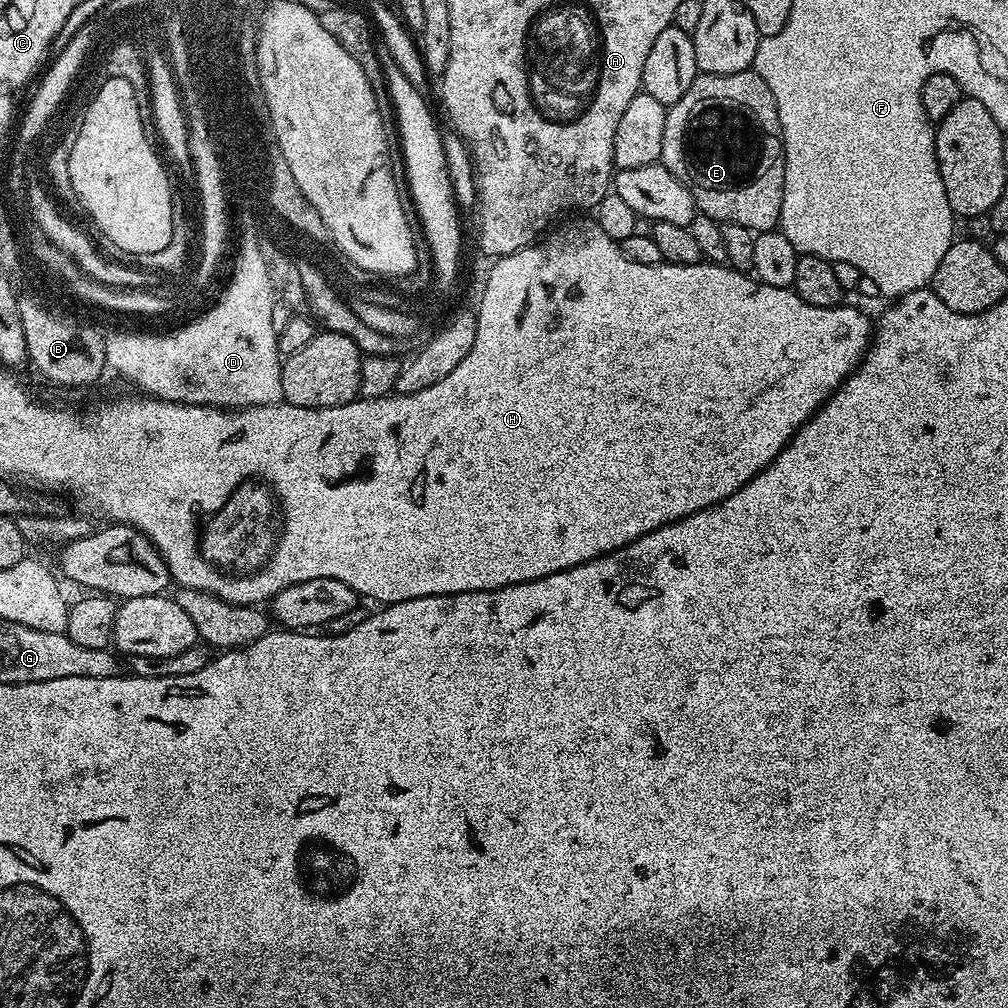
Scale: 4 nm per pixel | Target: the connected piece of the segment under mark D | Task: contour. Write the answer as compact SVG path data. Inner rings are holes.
M249 240L248 249L242 252L239 257L239 269L232 271L230 281L223 288L219 299L213 306L207 310L201 311L197 320L192 320L189 324L181 326L177 332L172 332L169 336L139 336L136 332L116 332L111 337L105 339L104 349L106 350L106 365L112 368L120 376L125 376L134 384L138 384L143 393L149 397L158 400L169 400L175 404L215 404L221 408L247 408L249 404L279 404L283 401L282 394L282 374L280 366L282 357L278 346L276 345L276 337L278 329L274 326L274 306L278 302L278 293L272 285L271 274L266 261L261 260L261 251L258 250L258 244Z

